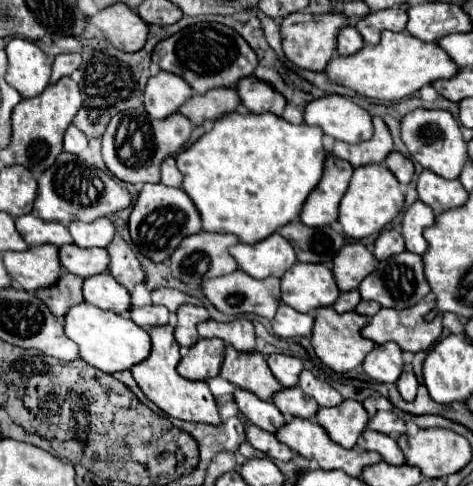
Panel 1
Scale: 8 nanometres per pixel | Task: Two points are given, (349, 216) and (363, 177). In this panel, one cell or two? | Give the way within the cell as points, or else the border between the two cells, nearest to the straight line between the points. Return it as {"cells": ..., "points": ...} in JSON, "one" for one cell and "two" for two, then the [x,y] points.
{"cells":"one","points":[[355,197]]}

